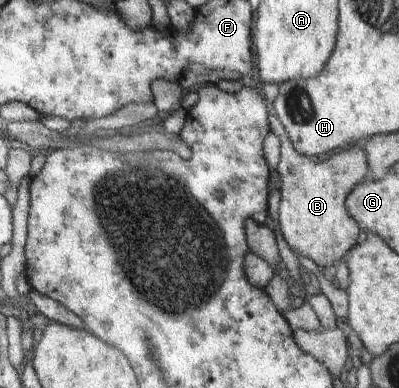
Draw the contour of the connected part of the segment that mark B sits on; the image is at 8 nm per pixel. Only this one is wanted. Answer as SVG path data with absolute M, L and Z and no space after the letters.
M270 112L268 116L270 132L279 139L280 155L275 172L278 174L277 188L279 189L280 200L278 205L278 225L279 232L285 240L289 250L299 256L309 258L319 269L326 266L335 266L342 261L348 250L355 245L355 239L359 234L359 225L348 215L344 207L344 200L347 193L368 175L368 166L365 153L359 148L358 144L347 146L331 154L327 160L313 160L308 156L298 153L291 144L283 125L279 119Z

